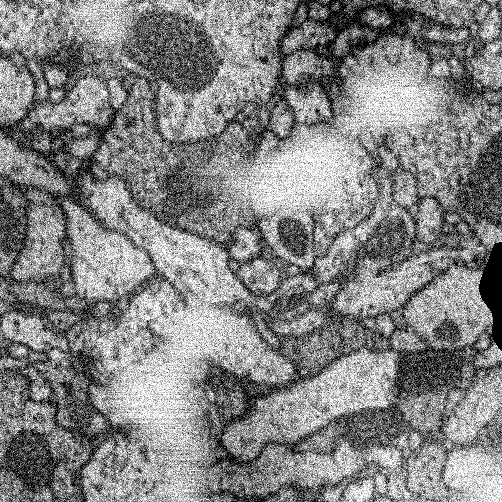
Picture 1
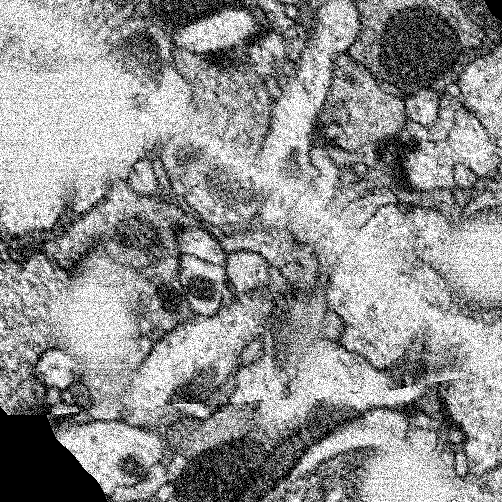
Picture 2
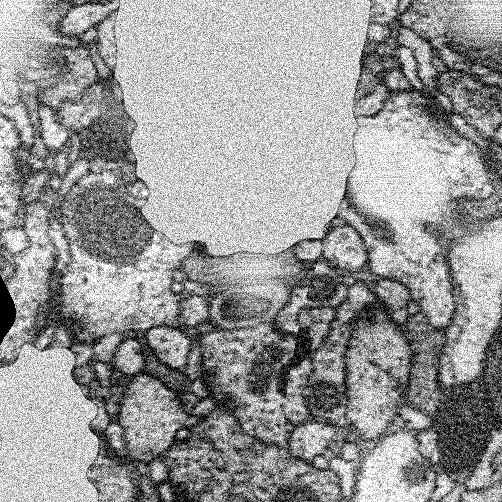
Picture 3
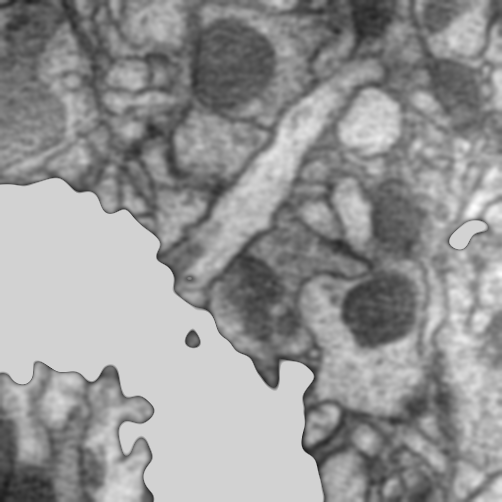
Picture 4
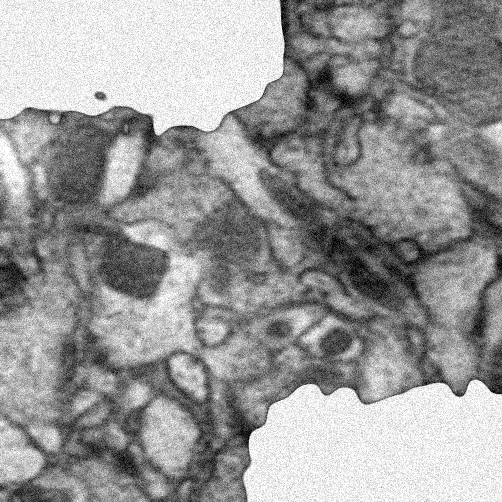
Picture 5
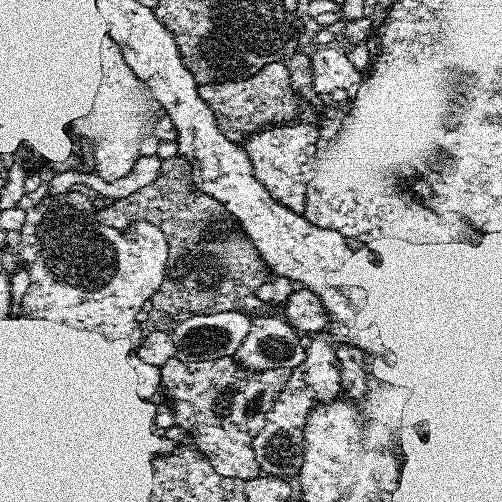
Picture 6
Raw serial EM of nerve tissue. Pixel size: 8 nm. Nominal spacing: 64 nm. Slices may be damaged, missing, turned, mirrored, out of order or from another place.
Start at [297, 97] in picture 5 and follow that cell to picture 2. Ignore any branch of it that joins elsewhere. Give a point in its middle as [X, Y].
[374, 115]

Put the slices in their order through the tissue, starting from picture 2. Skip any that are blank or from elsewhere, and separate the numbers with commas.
2, 5, 4, 3, 6, 1

